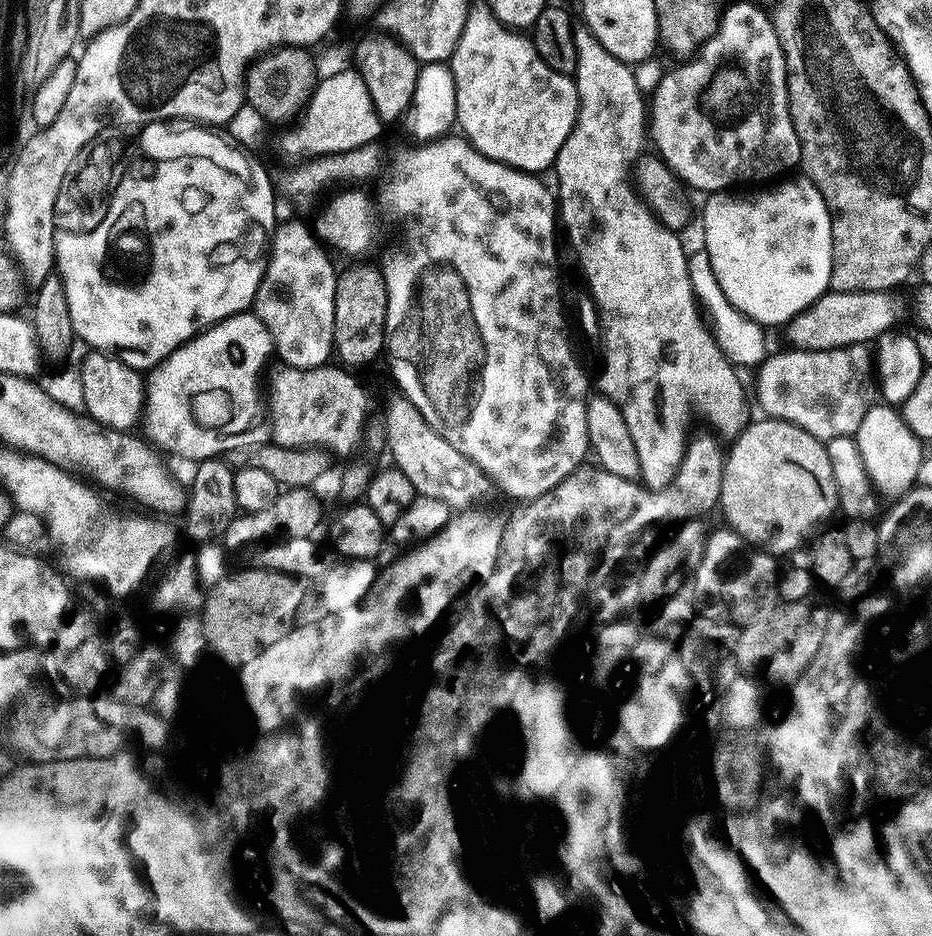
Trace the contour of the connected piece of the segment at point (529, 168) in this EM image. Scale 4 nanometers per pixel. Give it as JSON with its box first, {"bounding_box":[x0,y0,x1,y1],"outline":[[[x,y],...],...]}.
{"bounding_box":[450,6,580,174],"outline":[[[481,6],[473,7],[468,13],[468,21],[464,23],[464,33],[460,35],[460,40],[456,44],[456,49],[452,52],[450,61],[454,86],[456,87],[456,124],[459,131],[466,137],[468,143],[474,145],[483,156],[488,156],[491,160],[503,160],[512,168],[518,168],[522,172],[533,174],[543,173],[543,168],[555,165],[556,155],[562,150],[570,130],[576,124],[576,112],[580,109],[580,99],[576,93],[576,82],[571,75],[556,72],[536,53],[536,46],[527,35],[513,30],[500,23],[492,15],[491,8]]]}

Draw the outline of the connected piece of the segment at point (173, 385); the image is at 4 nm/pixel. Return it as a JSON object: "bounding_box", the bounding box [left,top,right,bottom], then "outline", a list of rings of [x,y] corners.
{"bounding_box":[142,310,274,462],"outline":[[[245,310],[239,312],[237,316],[228,316],[221,320],[219,324],[213,324],[201,331],[199,334],[192,337],[186,343],[181,344],[179,348],[175,348],[170,355],[164,357],[155,365],[156,368],[149,376],[146,376],[146,403],[142,409],[142,428],[148,431],[147,439],[151,441],[157,449],[165,448],[168,452],[173,452],[177,458],[184,460],[193,460],[200,462],[205,459],[206,452],[204,452],[204,440],[216,440],[219,436],[236,436],[239,432],[244,432],[252,424],[252,419],[256,416],[256,411],[261,411],[262,408],[262,376],[260,380],[260,371],[264,368],[264,363],[268,360],[268,355],[274,352],[274,345],[272,342],[272,335],[270,330],[263,324],[260,317],[256,315],[255,311]]]}

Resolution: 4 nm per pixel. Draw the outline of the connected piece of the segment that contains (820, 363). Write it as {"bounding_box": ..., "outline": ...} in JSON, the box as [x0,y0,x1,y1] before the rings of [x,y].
{"bounding_box":[756,344,874,442],"outline":[[[851,344],[845,348],[831,348],[830,350],[814,350],[813,352],[802,352],[799,350],[787,350],[788,352],[780,352],[777,356],[769,355],[764,363],[759,365],[756,376],[756,396],[760,399],[760,408],[765,417],[782,420],[786,423],[792,423],[796,427],[800,427],[804,431],[808,431],[814,438],[831,442],[840,437],[855,437],[858,426],[862,426],[862,418],[866,418],[866,414],[872,408],[874,403],[874,356],[870,351],[868,344]]]}

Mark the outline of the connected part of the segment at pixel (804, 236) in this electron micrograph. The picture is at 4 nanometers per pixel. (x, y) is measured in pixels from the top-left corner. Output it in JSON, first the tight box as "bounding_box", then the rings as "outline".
{"bounding_box":[702,178,832,326],"outline":[[[803,178],[787,180],[780,182],[785,182],[785,184],[777,183],[772,186],[777,186],[777,188],[772,188],[769,192],[760,192],[757,196],[732,196],[736,194],[728,190],[709,195],[705,199],[708,201],[705,202],[704,213],[702,213],[704,229],[706,230],[704,251],[708,254],[710,266],[726,294],[729,305],[735,308],[738,313],[744,313],[747,319],[754,320],[761,326],[769,326],[768,324],[787,325],[793,316],[803,312],[805,308],[809,308],[818,297],[823,296],[830,288],[830,274],[832,273],[832,213],[828,211],[828,204],[822,198],[820,191],[809,180]]]}

